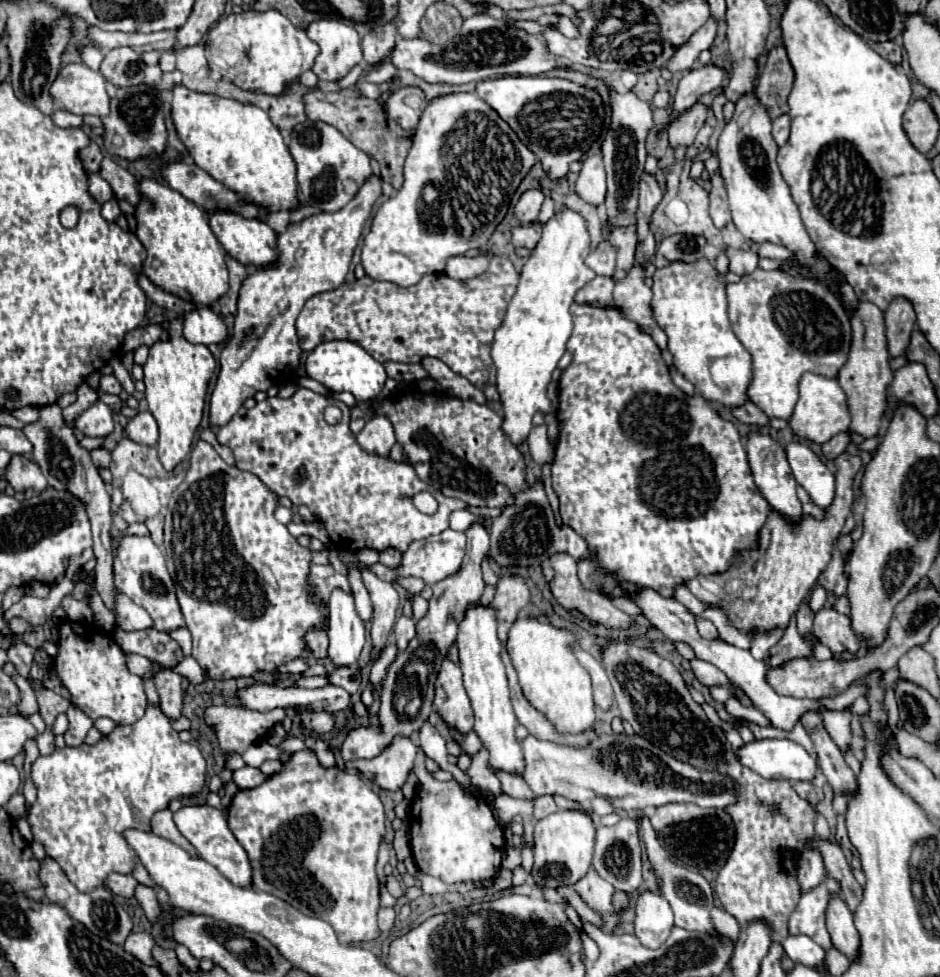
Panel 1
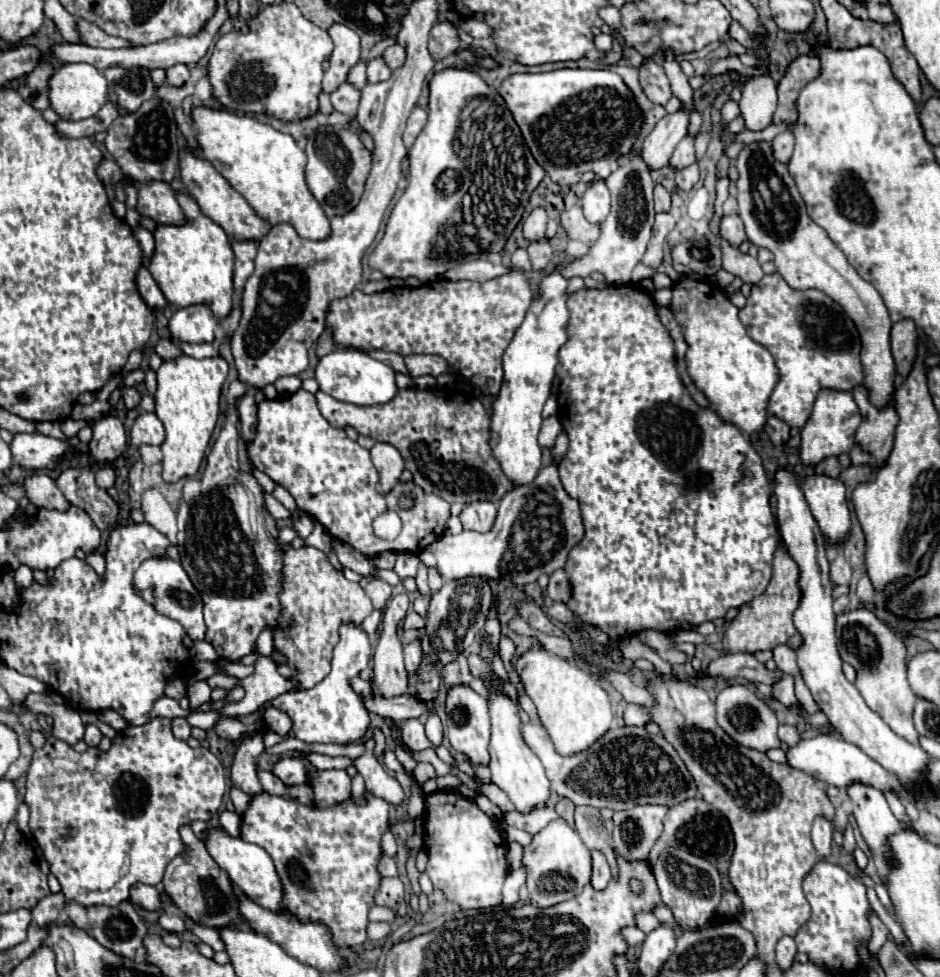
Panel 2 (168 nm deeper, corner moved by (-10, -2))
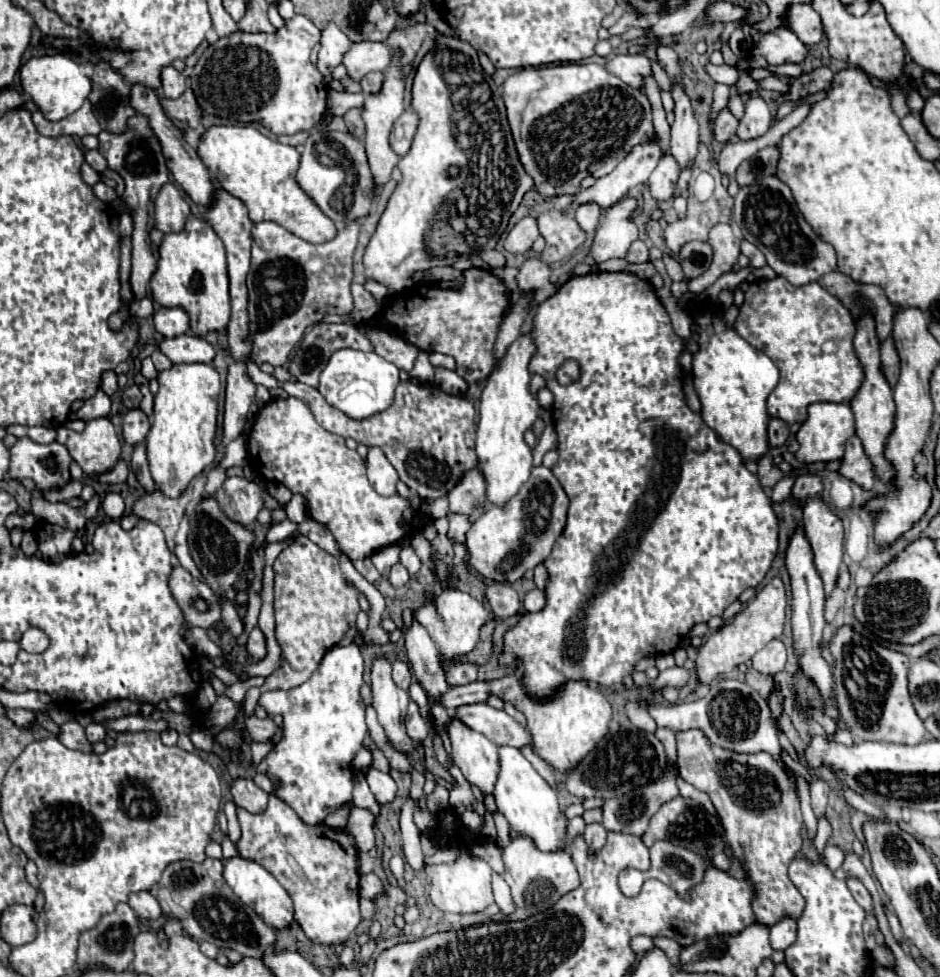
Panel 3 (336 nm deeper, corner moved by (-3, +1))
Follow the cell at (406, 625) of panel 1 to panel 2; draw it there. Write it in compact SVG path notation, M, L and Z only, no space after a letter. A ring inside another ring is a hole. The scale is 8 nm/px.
M414 640L414 642L410 642L410 644L404 648L404 662L406 662L406 670L408 670L410 674L414 674L414 672L418 670L420 656L422 656L420 640Z

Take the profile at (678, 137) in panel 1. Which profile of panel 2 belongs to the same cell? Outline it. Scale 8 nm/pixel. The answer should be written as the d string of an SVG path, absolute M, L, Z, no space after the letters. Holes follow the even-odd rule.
M686 136L680 140L680 144L674 150L674 156L670 160L672 168L684 168L688 164L696 162L696 154L694 154L694 136Z

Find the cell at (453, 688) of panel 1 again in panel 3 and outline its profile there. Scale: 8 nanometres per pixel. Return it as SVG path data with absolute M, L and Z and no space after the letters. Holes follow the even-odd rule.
M451 719L449 739L453 749L453 763L461 769L471 785L475 785L481 793L491 795L495 777L499 775L497 745L481 733L463 725L459 719Z

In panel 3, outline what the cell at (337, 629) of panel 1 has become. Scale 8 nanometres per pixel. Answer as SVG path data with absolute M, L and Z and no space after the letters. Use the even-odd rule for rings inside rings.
M351 643L347 647L333 647L331 651L327 651L317 671L303 685L287 691L281 689L265 691L259 697L259 705L265 707L267 713L283 717L283 739L259 763L257 771L269 775L273 781L279 783L273 795L283 799L289 807L293 807L293 811L307 825L319 825L325 821L329 813L335 813L345 805L351 805L351 793L353 793L351 763L357 751L363 747L363 739L367 735L365 703L359 695L361 685L363 685L363 657L359 645Z

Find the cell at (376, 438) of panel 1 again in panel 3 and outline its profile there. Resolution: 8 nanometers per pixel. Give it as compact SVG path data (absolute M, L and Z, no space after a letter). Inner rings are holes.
M371 447L369 455L367 455L367 477L373 485L373 489L383 495L383 497L391 497L397 493L397 481L399 475L395 471L395 467L387 461L387 457L383 455L383 451L379 447Z

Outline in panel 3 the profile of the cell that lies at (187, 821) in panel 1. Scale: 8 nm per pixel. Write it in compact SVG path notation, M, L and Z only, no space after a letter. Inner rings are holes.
M233 857L225 861L225 873L223 873L227 885L233 889L233 893L245 903L255 909L255 913L273 929L289 929L293 923L293 901L289 893L281 887L281 883L261 865L257 865L251 859Z

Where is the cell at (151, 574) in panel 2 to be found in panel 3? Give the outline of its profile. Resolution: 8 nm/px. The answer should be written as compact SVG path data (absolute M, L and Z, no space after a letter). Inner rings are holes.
M175 567L169 587L183 611L187 627L211 629L219 625L221 607L215 591L209 585L193 579L187 569Z

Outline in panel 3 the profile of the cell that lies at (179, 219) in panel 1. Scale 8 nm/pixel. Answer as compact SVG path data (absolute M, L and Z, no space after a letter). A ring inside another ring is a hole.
M189 217L181 233L167 233L159 247L157 271L151 279L151 297L163 307L187 309L191 317L191 333L205 337L211 331L223 331L231 317L229 303L229 279L225 247L203 219Z

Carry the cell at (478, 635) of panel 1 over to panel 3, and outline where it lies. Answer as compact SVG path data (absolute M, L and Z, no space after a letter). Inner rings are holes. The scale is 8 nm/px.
M499 747L499 779L493 791L497 811L505 815L509 825L523 837L531 839L541 851L565 849L567 837L567 817L559 809L559 801L555 791L547 785L547 781L533 769L533 765L521 755L515 747Z

